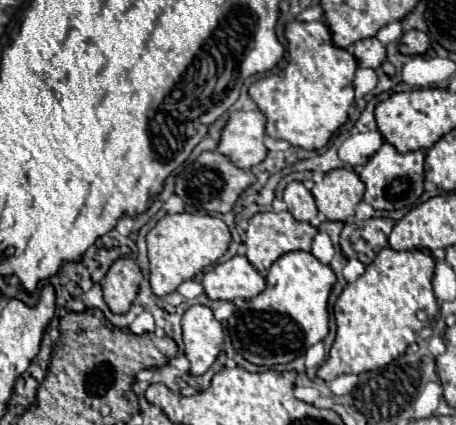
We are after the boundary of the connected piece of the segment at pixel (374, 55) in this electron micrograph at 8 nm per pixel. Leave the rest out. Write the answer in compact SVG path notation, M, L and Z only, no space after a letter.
M364 38L354 44L354 56L362 68L378 68L386 60L386 46L376 38Z

